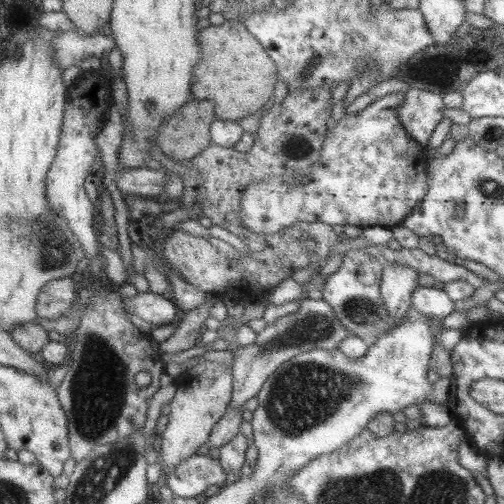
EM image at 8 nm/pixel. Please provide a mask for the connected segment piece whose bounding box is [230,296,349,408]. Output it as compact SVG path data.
M302 298L293 313L276 318L272 323L256 334L255 340L248 346L234 350L232 364L231 408L242 408L243 404L259 392L265 378L273 373L283 362L310 349L336 349L337 342L349 335L349 331L337 321L329 304L321 300Z

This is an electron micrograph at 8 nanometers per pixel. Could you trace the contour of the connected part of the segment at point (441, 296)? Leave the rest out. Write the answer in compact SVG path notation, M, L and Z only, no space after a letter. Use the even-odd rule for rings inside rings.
M417 286L411 294L411 310L416 314L425 314L433 318L442 319L453 312L453 301L451 301L443 290L437 288L425 288Z

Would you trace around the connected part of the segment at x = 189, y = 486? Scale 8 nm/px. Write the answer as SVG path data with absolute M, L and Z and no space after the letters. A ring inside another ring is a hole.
M193 453L173 467L173 471L167 473L163 482L170 488L173 496L194 498L205 492L205 488L211 484L224 484L225 475L218 459L213 459L208 454Z

